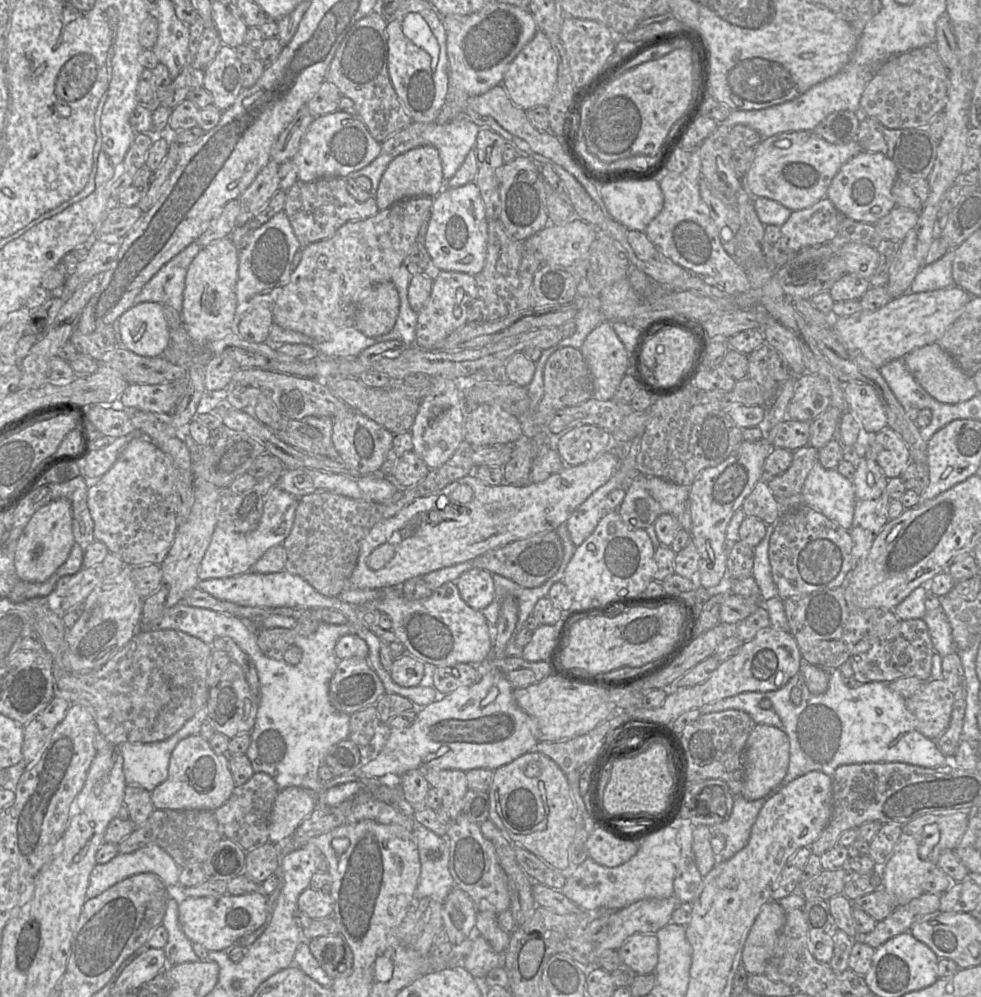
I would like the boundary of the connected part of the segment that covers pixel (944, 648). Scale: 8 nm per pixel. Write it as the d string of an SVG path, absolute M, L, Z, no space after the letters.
M942 607L926 611L922 619L927 624L936 653L943 658L956 650L952 637L951 624Z

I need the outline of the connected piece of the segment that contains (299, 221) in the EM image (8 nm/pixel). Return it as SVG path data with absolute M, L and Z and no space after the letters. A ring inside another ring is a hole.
M322 177L311 182L296 181L286 191L283 211L303 248L333 236L346 222L364 220L375 215L379 208L373 197L364 202L355 200L348 192L344 178Z

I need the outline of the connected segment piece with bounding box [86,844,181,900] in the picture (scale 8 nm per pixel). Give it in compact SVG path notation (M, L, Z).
M148 844L132 853L118 853L105 864L96 863L90 873L86 900L130 876L146 872L156 874L167 887L176 886L180 870L173 858L155 844Z

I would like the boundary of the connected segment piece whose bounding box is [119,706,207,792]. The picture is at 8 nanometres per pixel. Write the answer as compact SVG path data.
M206 706L201 707L177 732L169 738L151 743L129 743L119 745L123 757L123 772L127 785L143 788L151 792L168 777L169 762L175 746L184 738L197 735L207 718Z

